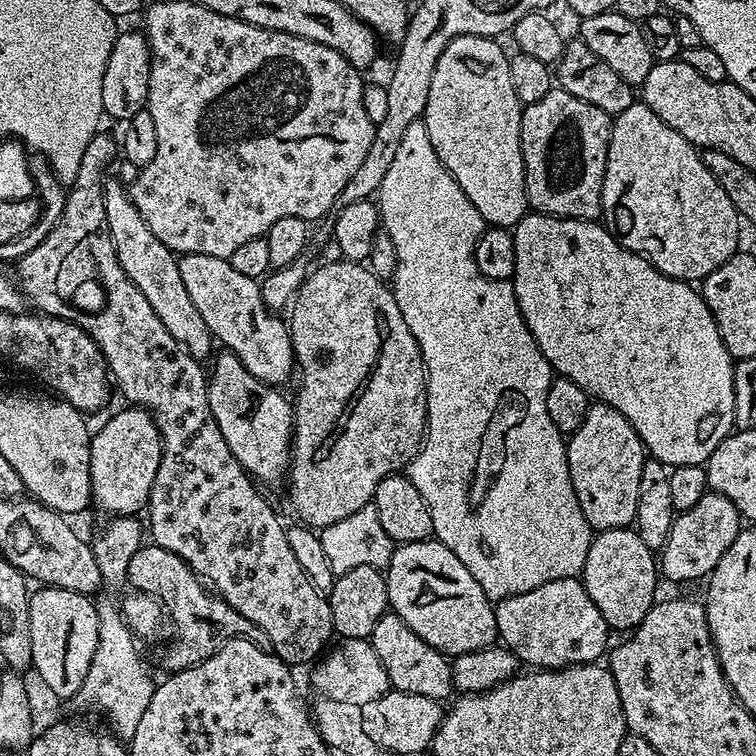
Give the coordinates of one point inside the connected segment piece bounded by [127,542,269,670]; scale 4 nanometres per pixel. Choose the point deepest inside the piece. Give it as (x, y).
(203, 622)

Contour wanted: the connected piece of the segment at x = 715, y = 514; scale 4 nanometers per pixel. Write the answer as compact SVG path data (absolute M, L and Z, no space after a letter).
M707 492L698 498L690 510L679 513L670 526L670 538L666 538L663 548L658 552L658 568L668 580L676 584L688 584L691 580L703 581L722 562L722 554L730 550L730 542L738 538L742 527L742 517L734 502L720 492Z

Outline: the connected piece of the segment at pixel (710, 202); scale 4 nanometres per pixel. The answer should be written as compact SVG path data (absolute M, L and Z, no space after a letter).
M634 102L612 120L600 206L603 223L623 248L646 258L646 262L675 280L703 282L741 247L742 221L720 180L706 170L704 157L693 144L643 102Z

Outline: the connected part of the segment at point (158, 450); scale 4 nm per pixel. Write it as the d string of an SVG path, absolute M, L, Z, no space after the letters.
M124 406L100 429L91 433L90 478L92 479L92 504L100 512L112 512L116 516L136 516L145 511L148 495L154 486L154 474L158 474L160 456L164 452L164 441L160 428L148 411L139 406Z

